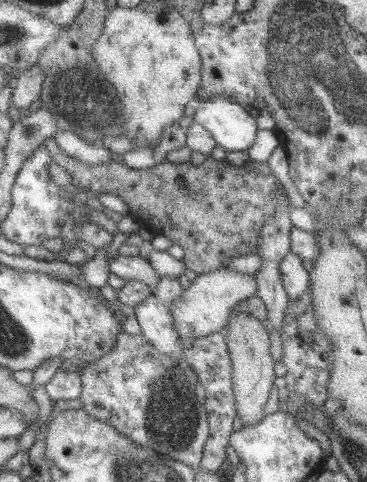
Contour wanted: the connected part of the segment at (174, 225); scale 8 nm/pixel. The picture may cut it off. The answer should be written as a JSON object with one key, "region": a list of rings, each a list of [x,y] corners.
{"region":[[[48,137],[44,142],[54,158],[75,181],[89,190],[103,194],[116,194],[130,206],[131,213],[153,235],[164,235],[172,242],[180,245],[184,250],[187,268],[198,275],[210,273],[212,270],[224,268],[224,262],[233,257],[253,254],[261,240],[262,226],[274,216],[275,203],[287,199],[284,189],[271,173],[267,163],[248,161],[241,168],[230,165],[226,160],[216,161],[207,157],[201,165],[173,163],[167,160],[146,169],[133,169],[125,163],[112,161],[110,164],[89,166],[72,156],[69,156],[56,141],[55,137]]]}

